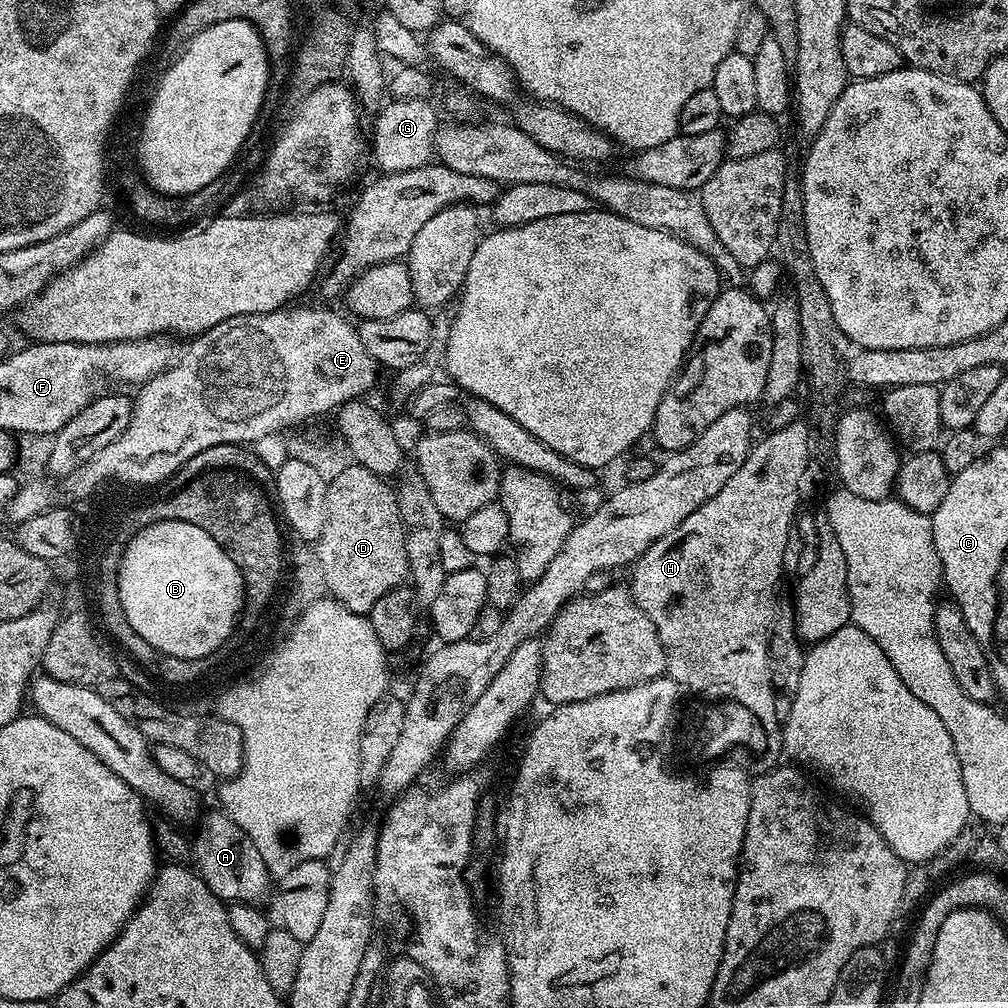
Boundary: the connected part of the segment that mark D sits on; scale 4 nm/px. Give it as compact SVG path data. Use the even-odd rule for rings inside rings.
M352 462L337 477L328 480L326 494L326 526L315 545L318 576L327 595L352 612L367 614L390 590L401 587L408 580L406 538L402 534L402 518L398 514L395 487L385 477L378 476Z

